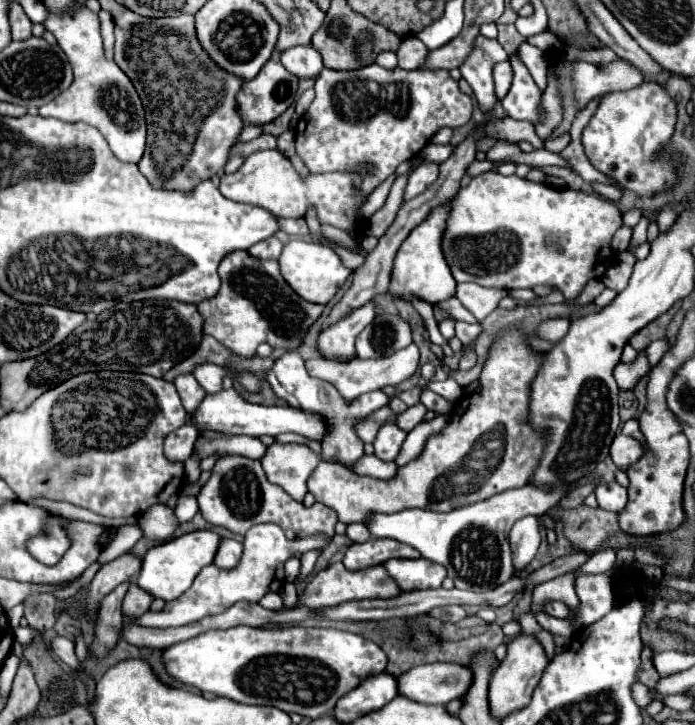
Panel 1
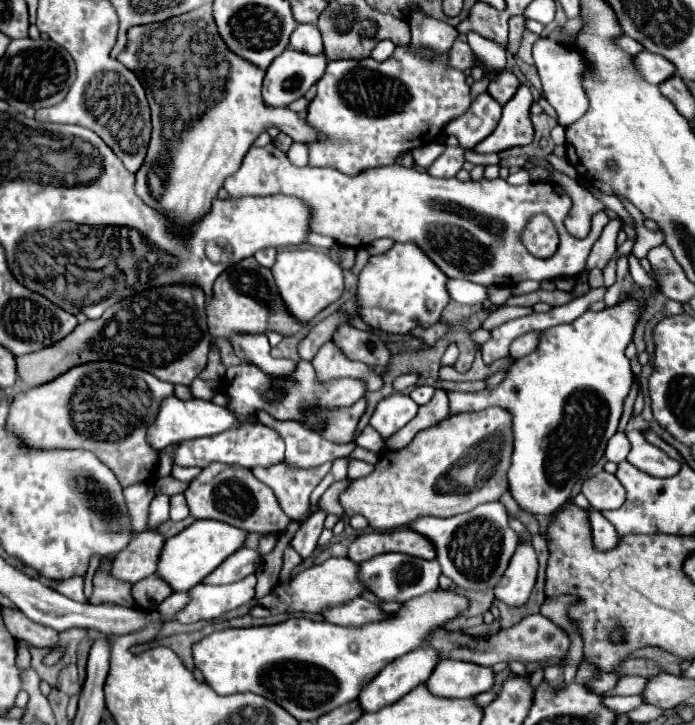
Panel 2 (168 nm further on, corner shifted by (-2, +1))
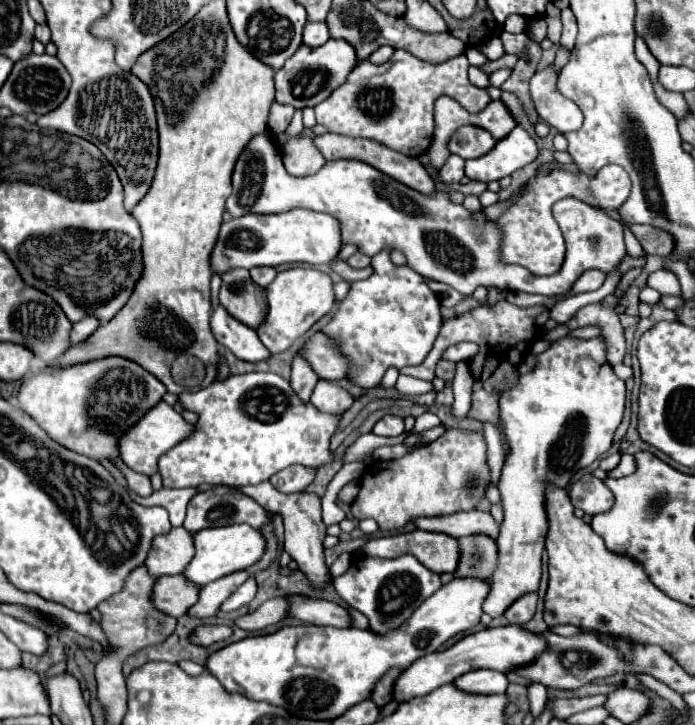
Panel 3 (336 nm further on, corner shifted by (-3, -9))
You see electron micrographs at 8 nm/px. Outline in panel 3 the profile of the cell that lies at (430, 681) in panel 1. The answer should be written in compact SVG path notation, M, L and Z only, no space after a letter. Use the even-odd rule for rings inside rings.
M473 670L463 674L453 682L461 692L467 694L505 694L507 690L507 678L503 672L497 670Z

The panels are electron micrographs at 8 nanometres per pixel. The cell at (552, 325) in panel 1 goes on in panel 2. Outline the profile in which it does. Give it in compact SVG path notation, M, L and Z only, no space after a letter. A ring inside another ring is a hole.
M528 332L528 334L524 334L524 336L518 336L518 338L510 344L510 356L516 360L516 358L522 358L522 356L526 356L528 352L532 352L534 346L536 346L538 336L540 336L540 332Z

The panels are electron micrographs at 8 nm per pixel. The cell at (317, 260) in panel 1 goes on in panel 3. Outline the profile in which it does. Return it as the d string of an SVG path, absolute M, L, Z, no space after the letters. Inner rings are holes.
M289 268L281 270L275 280L265 288L269 300L269 314L259 326L257 334L271 354L285 352L297 338L301 338L321 316L325 316L335 304L333 280L315 268Z

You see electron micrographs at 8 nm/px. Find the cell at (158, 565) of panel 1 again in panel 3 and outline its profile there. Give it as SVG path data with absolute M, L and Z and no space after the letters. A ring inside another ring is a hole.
M233 524L233 526L225 526L225 528L199 530L193 536L193 546L195 546L195 556L185 566L183 576L187 580L193 580L197 586L205 586L217 578L223 578L237 570L245 570L251 564L255 564L263 556L265 540L259 530L255 530L247 524Z

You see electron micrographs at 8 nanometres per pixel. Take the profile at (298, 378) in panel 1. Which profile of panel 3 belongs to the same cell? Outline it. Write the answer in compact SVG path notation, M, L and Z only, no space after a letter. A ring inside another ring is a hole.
M217 308L213 312L211 330L215 334L215 340L221 346L229 348L239 360L261 362L267 358L267 348L259 340L257 332L231 318L223 308Z

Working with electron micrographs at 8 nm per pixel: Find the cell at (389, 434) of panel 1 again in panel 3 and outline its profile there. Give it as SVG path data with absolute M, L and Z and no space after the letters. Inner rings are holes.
M385 414L373 428L373 434L377 436L399 436L405 432L405 420L395 414Z

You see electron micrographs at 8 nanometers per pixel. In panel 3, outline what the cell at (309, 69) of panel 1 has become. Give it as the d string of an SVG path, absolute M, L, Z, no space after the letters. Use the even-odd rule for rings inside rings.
M307 22L303 30L303 44L305 46L321 46L329 40L327 24L325 22Z

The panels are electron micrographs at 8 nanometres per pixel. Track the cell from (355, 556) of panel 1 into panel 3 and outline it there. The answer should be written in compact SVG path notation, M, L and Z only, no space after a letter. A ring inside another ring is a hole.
M413 530L407 534L371 538L357 556L377 556L377 558L397 558L403 554L415 556L431 572L455 572L459 546L449 534Z

